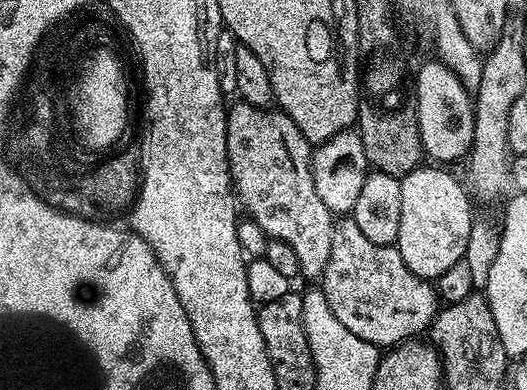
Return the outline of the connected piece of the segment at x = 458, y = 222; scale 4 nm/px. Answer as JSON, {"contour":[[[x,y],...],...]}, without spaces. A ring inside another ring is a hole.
{"contour":[[[423,164],[423,165],[420,165],[416,169],[406,171],[406,173],[404,173],[402,175],[402,178],[401,178],[401,228],[399,229],[399,241],[397,243],[397,245],[399,247],[399,251],[401,252],[401,256],[405,260],[405,264],[407,265],[407,267],[410,268],[410,270],[412,270],[414,272],[414,274],[416,276],[418,276],[418,278],[425,278],[425,279],[428,279],[428,280],[434,280],[434,279],[439,278],[441,276],[441,272],[445,272],[445,268],[450,268],[452,264],[457,264],[458,262],[464,261],[464,254],[467,250],[467,245],[469,244],[469,236],[471,235],[471,227],[473,225],[473,217],[471,218],[471,202],[470,202],[469,199],[467,199],[467,196],[469,197],[469,194],[468,194],[468,191],[465,189],[465,186],[464,186],[465,191],[463,191],[462,184],[459,183],[458,180],[455,179],[453,175],[446,174],[446,172],[443,171],[443,170],[446,170],[446,169],[436,168],[434,165],[431,165],[431,166],[426,166],[426,164]]]}

